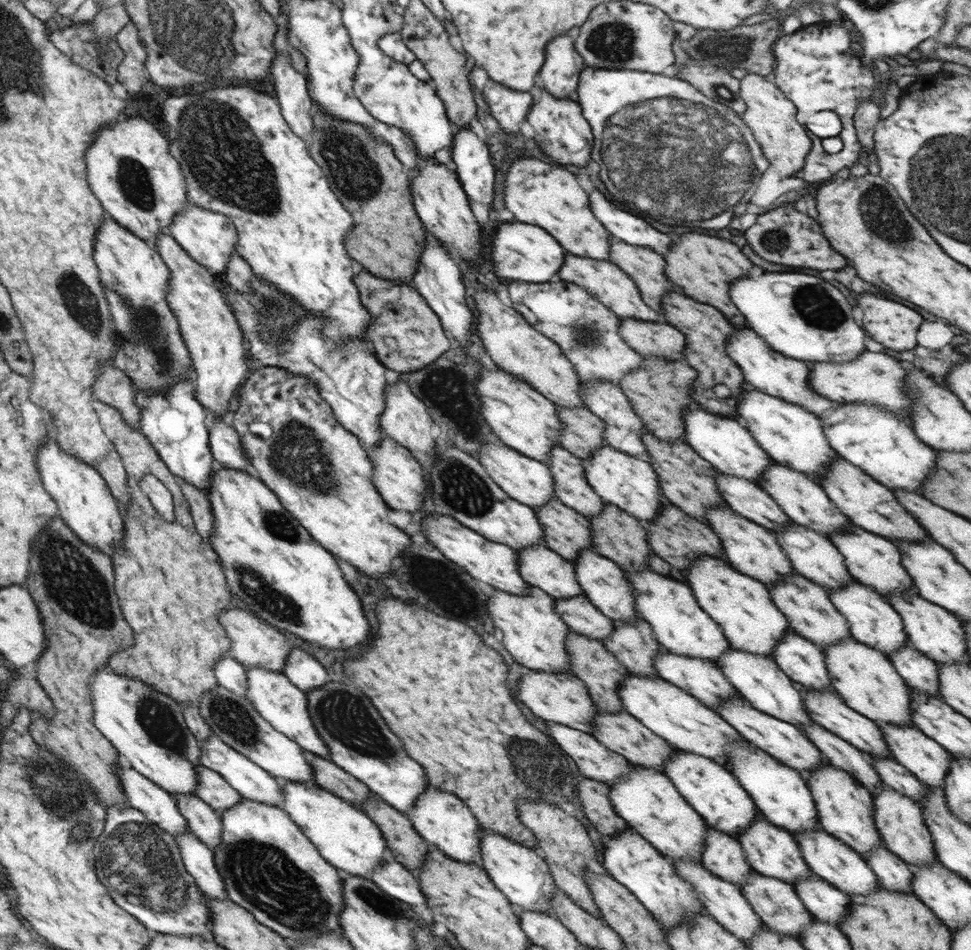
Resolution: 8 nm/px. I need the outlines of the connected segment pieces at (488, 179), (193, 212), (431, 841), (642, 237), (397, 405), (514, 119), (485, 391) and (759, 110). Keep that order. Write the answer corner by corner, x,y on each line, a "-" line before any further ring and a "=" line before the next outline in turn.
454,128
452,160
456,163
458,180
470,199
487,207
494,200
496,171
488,145
471,129
=
190,203
173,218
172,228
168,230
181,246
199,263
214,274
224,277
229,256
235,252
237,232
233,222
223,214
206,210
=
430,786
425,788
425,792
417,798
413,809
410,809
406,815
413,822
413,827
424,841
446,857
452,858
454,861
462,861
462,864
481,866
482,827
473,812
458,796
=
598,189
590,190
589,203
593,215
606,227
614,240
649,248
661,255
667,253
673,245
674,241
668,235
641,217
616,207
=
398,379
394,384
388,384
386,407
382,411
379,423
384,434
390,436
394,442
400,443
404,448
416,450
420,457
425,454
435,456
437,452
435,442
438,439
436,438
437,430
434,421
430,418
426,406
412,394
404,380
=
492,79
486,81
482,92
493,117
505,131
519,135
519,124
526,120
526,115
534,102
530,93
512,90
=
482,367
480,370
480,378
474,384
476,389
475,396
479,402
479,414
494,434
498,436
499,442
517,450
519,453
525,454
528,458
546,463
549,459
549,452
556,446
560,445
558,436
562,432
562,423
558,418
558,406
552,403
548,398
539,394
533,387
514,378
512,374
500,370
490,370
490,368
=
748,73
740,79
741,97
746,103
746,110
740,115
743,123
752,131
755,141
763,150
769,166
775,167
780,178
792,178
802,170
804,160
813,147
805,126
797,121
795,104
766,77

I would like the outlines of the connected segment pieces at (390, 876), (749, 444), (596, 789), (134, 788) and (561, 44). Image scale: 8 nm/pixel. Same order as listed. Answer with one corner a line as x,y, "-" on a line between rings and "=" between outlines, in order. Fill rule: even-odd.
390,859
372,874
370,881
392,898
406,902
412,907
422,906
426,904
426,900
415,876
402,864
=
699,407
683,412
683,419
686,423
686,443
720,473
757,484
765,470
776,463
737,418
710,413
=
582,777
577,784
577,797
588,820
603,837
612,836
628,829
627,822
616,814
609,799
608,784
=
121,763
117,770
120,770
124,793
128,795
132,808
142,811
146,818
157,823
174,838
190,831
186,818
180,814
172,794
126,763
=
562,34
548,42
545,61
539,70
538,78
542,80
543,88
553,97
573,98
579,74
584,67
584,59
576,52
574,40
568,34

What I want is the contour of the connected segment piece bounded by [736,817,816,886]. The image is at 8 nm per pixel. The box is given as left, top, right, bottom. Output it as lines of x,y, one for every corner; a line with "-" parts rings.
758,817
757,821
754,821
749,826
749,829
738,833
736,839
740,843
744,855
746,855
746,861
758,874
764,874
764,876
770,878
778,878
778,880
782,880
782,882
792,886
796,886
798,882
810,878
810,876
816,876
814,872
810,871
810,866
806,865
794,835
779,826
773,825
762,817

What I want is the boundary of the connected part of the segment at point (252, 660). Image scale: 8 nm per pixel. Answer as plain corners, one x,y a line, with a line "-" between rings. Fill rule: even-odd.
234,607
220,614
220,623
228,631
233,648
230,655
246,667
263,668
283,673
286,657
293,645
278,629
259,619
256,615

